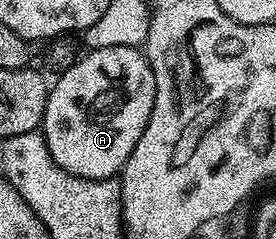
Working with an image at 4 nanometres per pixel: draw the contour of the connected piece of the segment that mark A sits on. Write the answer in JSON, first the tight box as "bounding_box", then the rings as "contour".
{"bounding_box":[42,47,156,179],"contour":[[[97,47],[81,54],[74,65],[59,72],[57,79],[60,80],[56,84],[51,84],[42,122],[42,134],[50,157],[54,157],[66,173],[74,173],[74,177],[110,179],[119,176],[124,162],[130,153],[134,153],[134,145],[138,145],[138,137],[142,137],[154,109],[156,86],[147,55],[140,47]]]}

